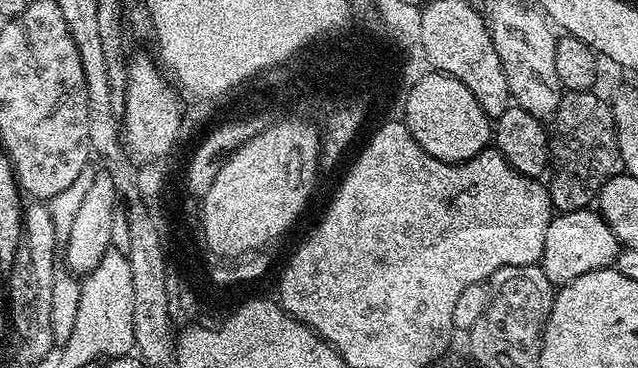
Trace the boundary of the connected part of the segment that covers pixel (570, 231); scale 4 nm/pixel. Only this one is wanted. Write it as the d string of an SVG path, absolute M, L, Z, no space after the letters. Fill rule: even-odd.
M588 208L564 214L556 213L549 224L549 232L545 232L541 265L545 276L549 276L549 280L558 288L577 280L577 276L614 267L615 257L619 255L620 249L613 228L605 224L598 209Z

